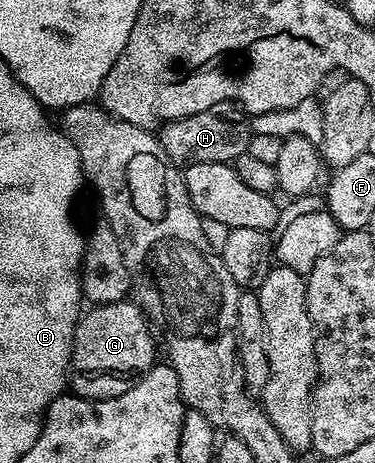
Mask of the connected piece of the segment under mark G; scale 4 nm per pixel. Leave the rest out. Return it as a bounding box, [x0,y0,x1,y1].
[69,299,156,401]

